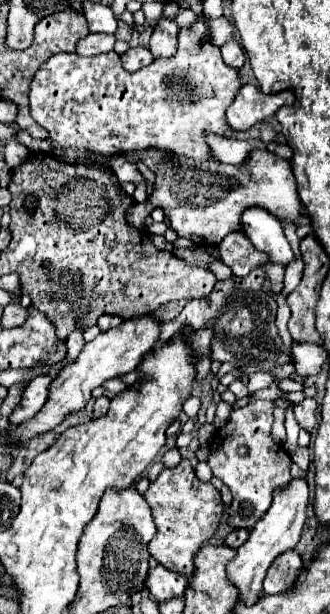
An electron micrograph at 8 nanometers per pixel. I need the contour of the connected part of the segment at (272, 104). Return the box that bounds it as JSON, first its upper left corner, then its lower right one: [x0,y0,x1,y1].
[226,86,292,132]

